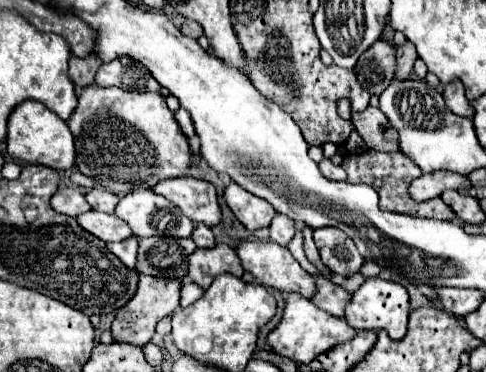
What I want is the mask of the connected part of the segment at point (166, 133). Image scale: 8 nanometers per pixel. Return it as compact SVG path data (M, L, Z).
M96 84L86 86L80 90L78 106L68 118L68 128L74 136L78 170L118 196L124 196L134 188L152 190L160 180L186 176L188 168L192 166L194 154L188 146L188 138L180 130L174 114L166 106L166 100L158 92L126 92L116 86L100 88Z

